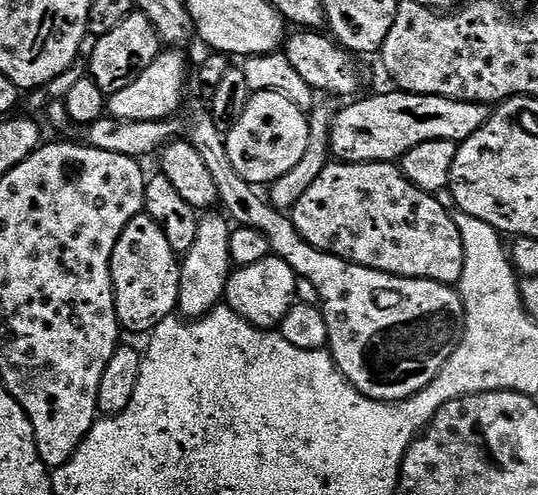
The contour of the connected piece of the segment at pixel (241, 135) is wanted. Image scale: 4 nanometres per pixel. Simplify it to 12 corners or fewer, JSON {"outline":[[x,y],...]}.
{"outline":[[257,92],[226,138],[229,162],[267,186],[301,162],[309,120]]}

